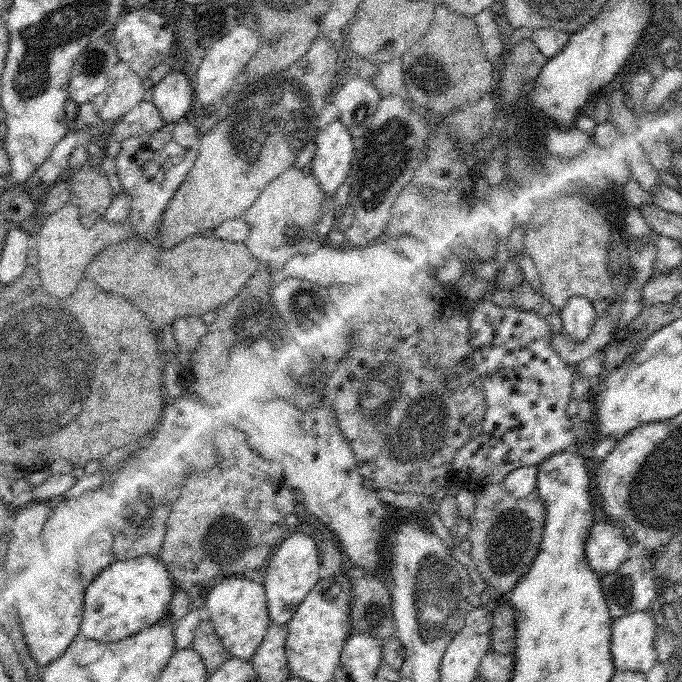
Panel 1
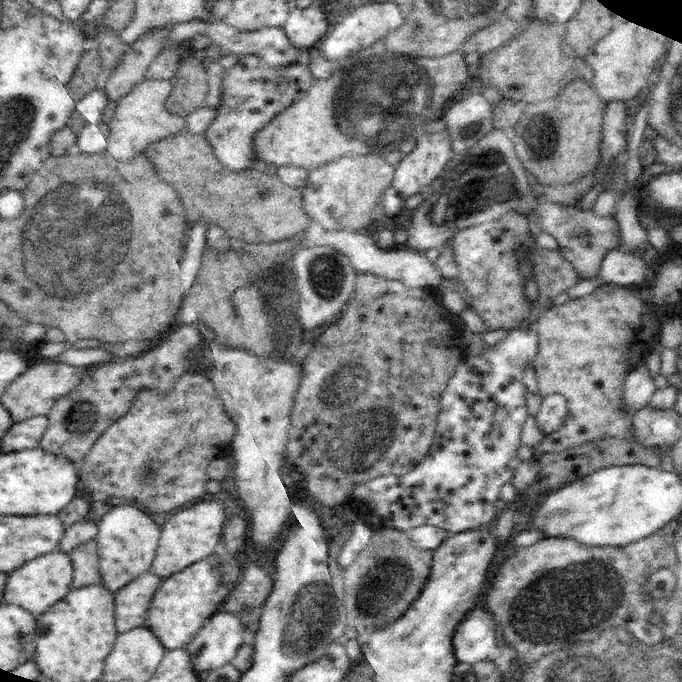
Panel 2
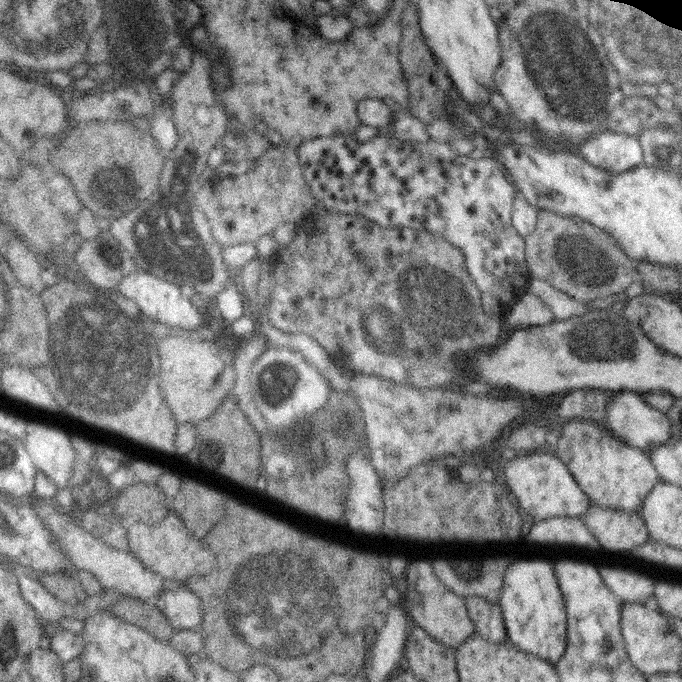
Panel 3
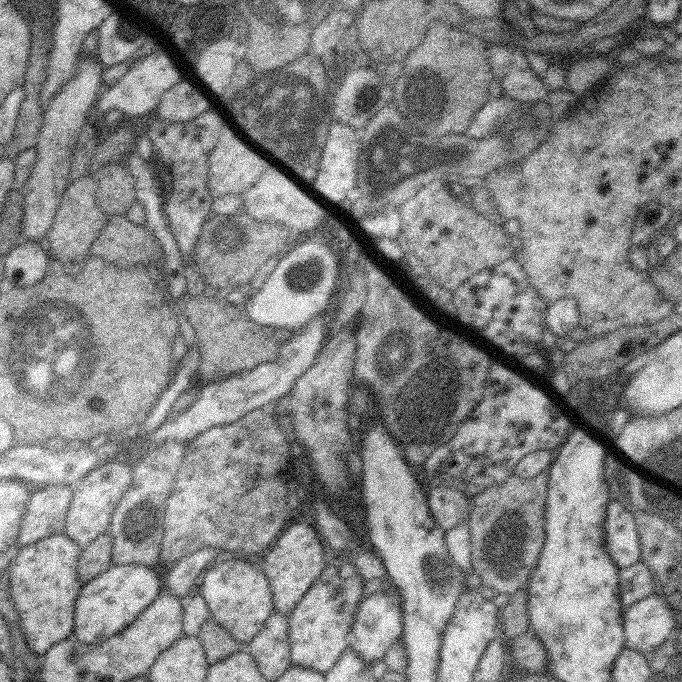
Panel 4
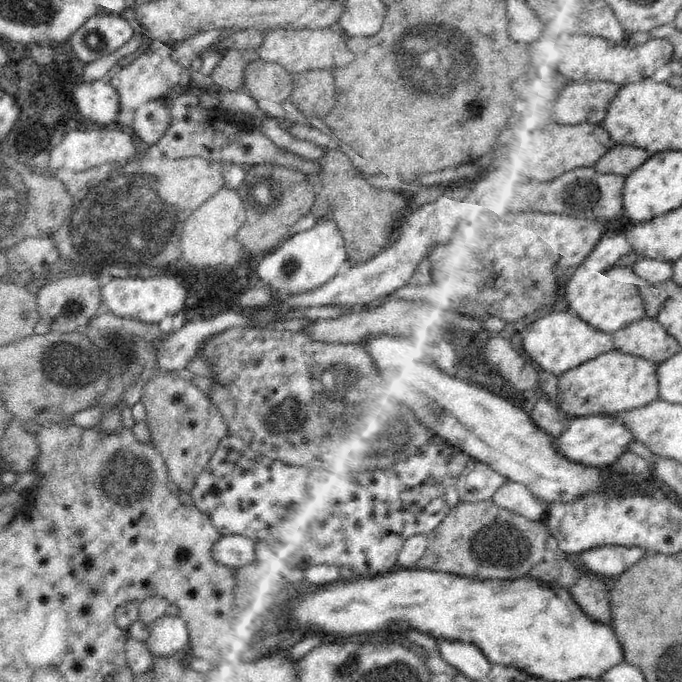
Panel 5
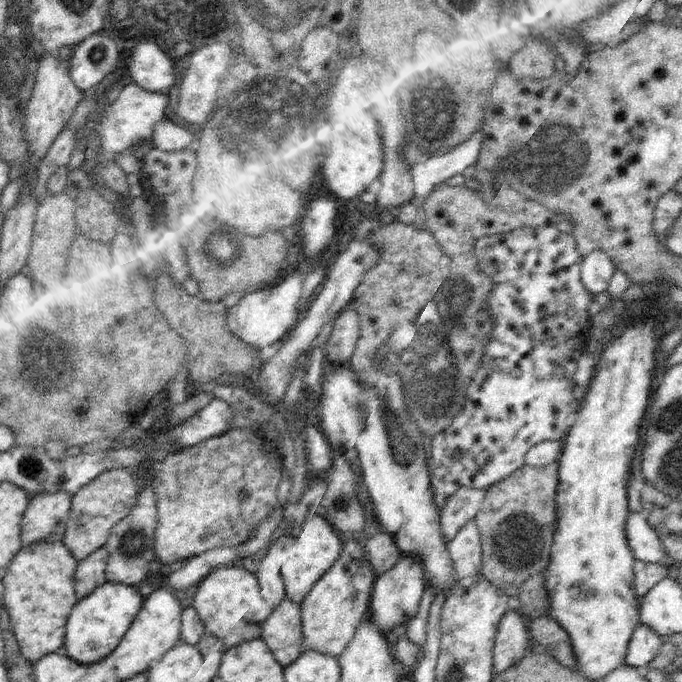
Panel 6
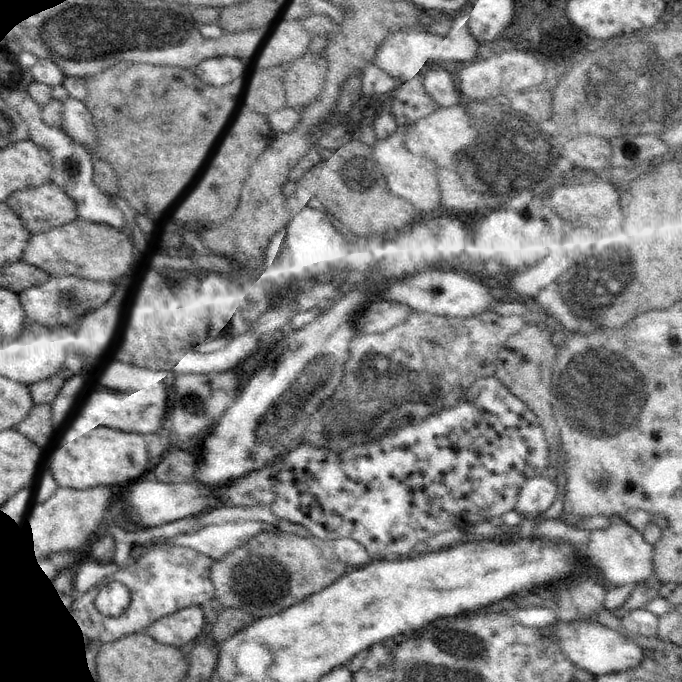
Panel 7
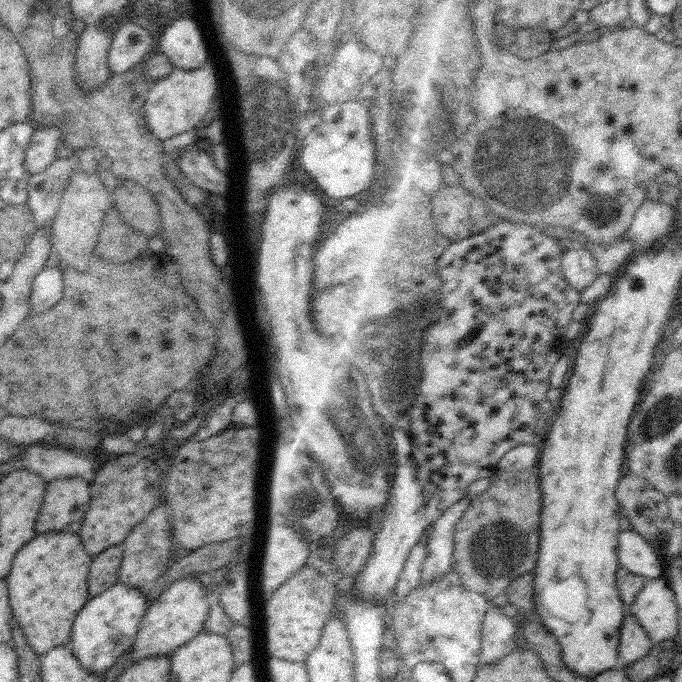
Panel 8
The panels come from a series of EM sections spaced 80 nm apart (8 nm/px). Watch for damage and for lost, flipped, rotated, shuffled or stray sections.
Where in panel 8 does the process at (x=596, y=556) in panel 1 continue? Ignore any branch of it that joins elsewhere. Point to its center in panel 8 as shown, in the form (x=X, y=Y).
(x=634, y=552)

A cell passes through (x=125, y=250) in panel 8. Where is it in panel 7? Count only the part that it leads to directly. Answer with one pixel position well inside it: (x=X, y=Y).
(x=262, y=92)

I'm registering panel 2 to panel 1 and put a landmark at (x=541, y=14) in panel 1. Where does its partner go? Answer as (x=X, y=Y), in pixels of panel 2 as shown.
(x=670, y=128)

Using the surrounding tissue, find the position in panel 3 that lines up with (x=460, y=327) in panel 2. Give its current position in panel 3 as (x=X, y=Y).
(x=313, y=226)

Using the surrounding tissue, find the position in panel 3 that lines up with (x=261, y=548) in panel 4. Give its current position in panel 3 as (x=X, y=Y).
(x=515, y=515)

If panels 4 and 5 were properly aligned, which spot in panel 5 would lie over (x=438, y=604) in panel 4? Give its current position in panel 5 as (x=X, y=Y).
(x=571, y=490)

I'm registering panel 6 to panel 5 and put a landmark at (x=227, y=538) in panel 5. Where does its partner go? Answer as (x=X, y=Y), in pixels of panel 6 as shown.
(x=583, y=270)

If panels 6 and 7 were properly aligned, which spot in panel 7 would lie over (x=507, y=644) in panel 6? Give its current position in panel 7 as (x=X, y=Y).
(x=166, y=626)

